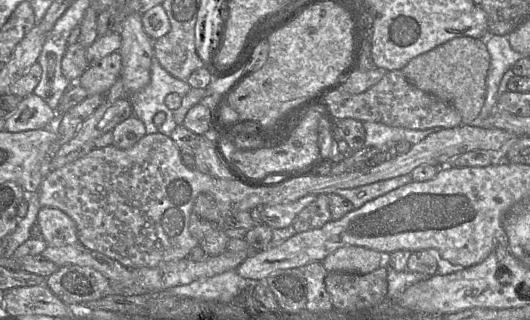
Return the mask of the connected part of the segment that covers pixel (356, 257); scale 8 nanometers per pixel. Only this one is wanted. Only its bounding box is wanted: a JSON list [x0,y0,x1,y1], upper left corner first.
[322,246,389,274]

